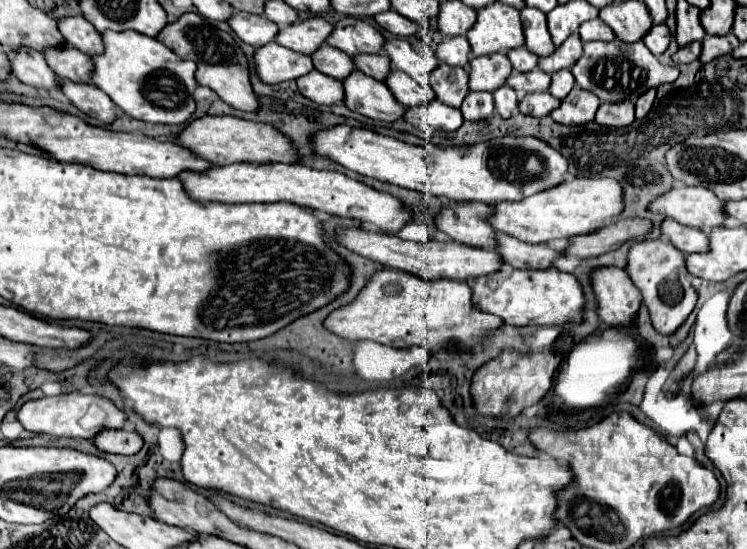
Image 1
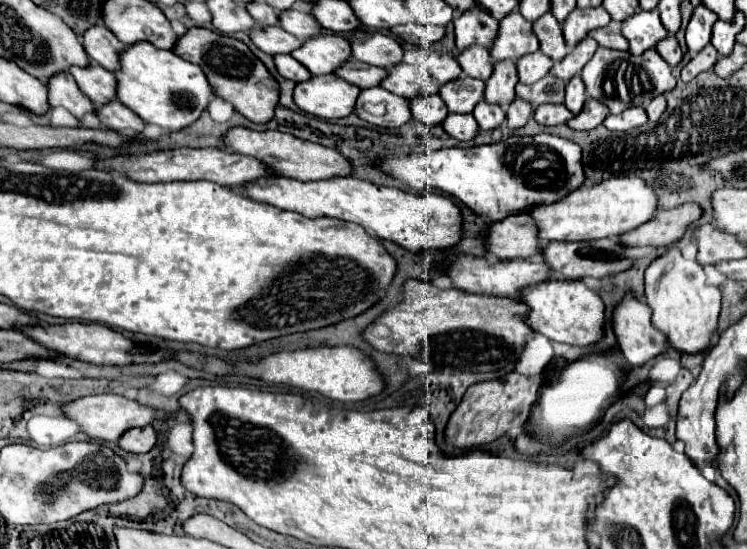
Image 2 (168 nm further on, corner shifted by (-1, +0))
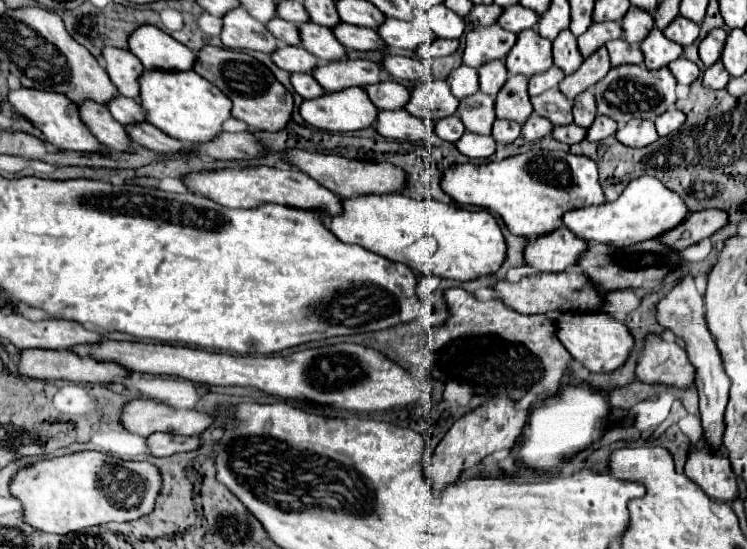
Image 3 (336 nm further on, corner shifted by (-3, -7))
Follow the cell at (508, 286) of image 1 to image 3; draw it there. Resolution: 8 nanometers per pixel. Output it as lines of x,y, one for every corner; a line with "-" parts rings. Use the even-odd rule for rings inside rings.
563,312
557,318
555,334
567,352
591,372
611,372
619,368
633,346
633,336
629,334
627,326
605,312

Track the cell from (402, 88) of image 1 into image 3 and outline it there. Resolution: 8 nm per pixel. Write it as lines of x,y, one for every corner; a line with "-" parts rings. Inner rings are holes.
445,116
441,120
435,122
435,130
437,130
437,136
441,140
447,140
447,142
455,142
459,140
459,136
465,132
465,126
461,124
459,116

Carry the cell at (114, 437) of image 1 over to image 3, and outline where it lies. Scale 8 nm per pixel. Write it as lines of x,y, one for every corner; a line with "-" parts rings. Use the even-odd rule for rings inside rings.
155,432
147,438
147,448
151,456
171,456
177,452
189,452
199,446
197,436
177,436
177,434
167,434
167,432

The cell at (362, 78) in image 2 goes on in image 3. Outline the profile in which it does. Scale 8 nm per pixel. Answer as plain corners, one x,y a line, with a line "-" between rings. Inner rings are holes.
381,80
379,84
367,84
363,90
369,94
371,102
379,110
397,110
405,106
405,100
409,100
409,90
395,82
395,80

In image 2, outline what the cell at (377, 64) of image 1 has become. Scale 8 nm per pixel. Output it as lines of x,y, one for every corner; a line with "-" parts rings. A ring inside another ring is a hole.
407,63
395,65
389,71
387,79
381,81
381,87
403,97
403,99
415,99
415,97
439,93
439,85
435,83
435,79
429,73
427,73
427,81
423,81
419,77
417,69
413,65
407,65

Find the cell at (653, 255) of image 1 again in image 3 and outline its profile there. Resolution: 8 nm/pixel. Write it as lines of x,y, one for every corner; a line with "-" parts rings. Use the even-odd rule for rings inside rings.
683,276
659,302
657,302
657,322
681,338
685,342
685,350
689,356
689,362
695,366
695,386
699,390
699,410
701,410
701,422
705,430
705,438
713,448
721,448
721,436
723,436
723,412
729,396
729,378
723,372
721,356
717,350
717,344
707,328
705,320
705,304
703,296
697,292
697,286
693,282
693,276

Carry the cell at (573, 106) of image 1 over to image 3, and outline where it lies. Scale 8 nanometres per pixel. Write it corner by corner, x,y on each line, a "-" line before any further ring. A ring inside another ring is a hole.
597,116
593,120
593,124
587,128
587,140
591,142
599,142
611,134
615,134
617,130
617,122
615,120
609,120
609,116

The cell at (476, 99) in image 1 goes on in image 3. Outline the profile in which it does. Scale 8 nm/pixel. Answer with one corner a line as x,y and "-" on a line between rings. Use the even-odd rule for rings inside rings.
497,118
493,122
493,130
491,130
491,136
495,138
495,142
499,144
511,144
513,140
517,140
521,134
521,124
513,122
513,120
501,120

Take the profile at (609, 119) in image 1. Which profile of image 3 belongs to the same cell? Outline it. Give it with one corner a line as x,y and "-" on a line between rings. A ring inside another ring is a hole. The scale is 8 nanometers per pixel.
631,120
615,132
615,138
625,146
643,148
645,144
655,142
659,136
657,136
657,130
655,130
653,122
649,122
649,120

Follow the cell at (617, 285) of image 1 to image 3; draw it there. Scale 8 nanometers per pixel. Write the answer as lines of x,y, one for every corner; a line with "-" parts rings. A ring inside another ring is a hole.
653,334
645,336
635,376
641,382
661,382
683,388
693,382
693,366
677,342
669,342
661,334

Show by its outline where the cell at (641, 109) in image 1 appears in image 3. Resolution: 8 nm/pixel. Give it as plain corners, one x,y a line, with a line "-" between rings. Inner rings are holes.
671,108
669,112
663,112
661,116
655,118
655,126
659,136
665,136
669,132
675,132
677,128
681,128
681,124
685,122
685,114
677,108

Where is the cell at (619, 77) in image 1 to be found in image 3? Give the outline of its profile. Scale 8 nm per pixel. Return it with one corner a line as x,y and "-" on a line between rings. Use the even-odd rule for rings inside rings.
621,64
611,66
605,78
601,78
593,86
595,102
597,102
597,114
605,114
613,118
619,126
625,126
633,118
647,118
655,120
661,112
673,108
677,96
675,96
675,78
669,72
669,68
649,70
643,64

